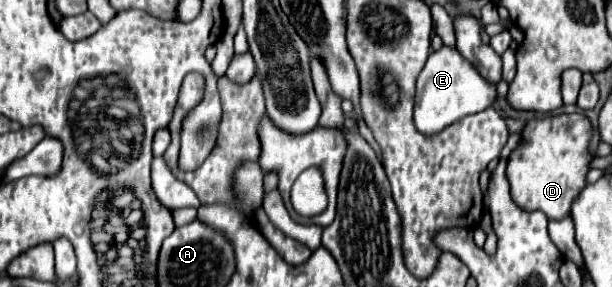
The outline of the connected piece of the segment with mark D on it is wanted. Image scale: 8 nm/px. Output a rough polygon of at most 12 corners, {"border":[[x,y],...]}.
{"border":[[533,118],[507,162],[513,200],[571,214],[593,160],[591,120]]}

